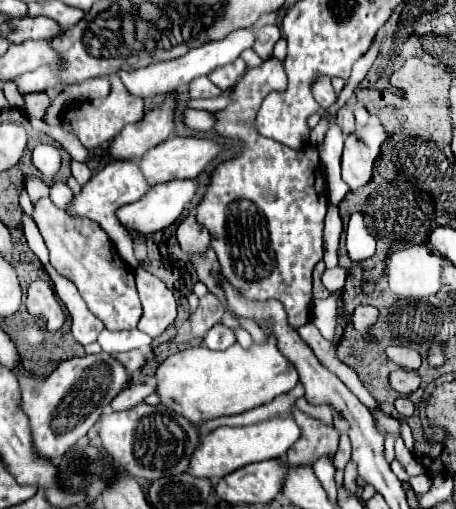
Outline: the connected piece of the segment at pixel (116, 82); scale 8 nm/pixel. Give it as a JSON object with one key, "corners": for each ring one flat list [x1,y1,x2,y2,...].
{"corners":[[110,75,108,81,110,81,110,85,112,85,108,97,70,103,70,105,66,107,66,111,64,111,64,115,62,115,62,121,60,121,60,127,62,127,66,133,78,137,78,141,80,141,88,151,100,147,100,145,106,143,106,141,112,141,112,139,124,129,124,125,128,125,128,123,138,123,138,121,142,119,142,115,144,115,144,101,138,99,138,97,134,97,134,95,130,95,130,93,126,91,126,87,122,85,122,81,120,81,118,75]]}

